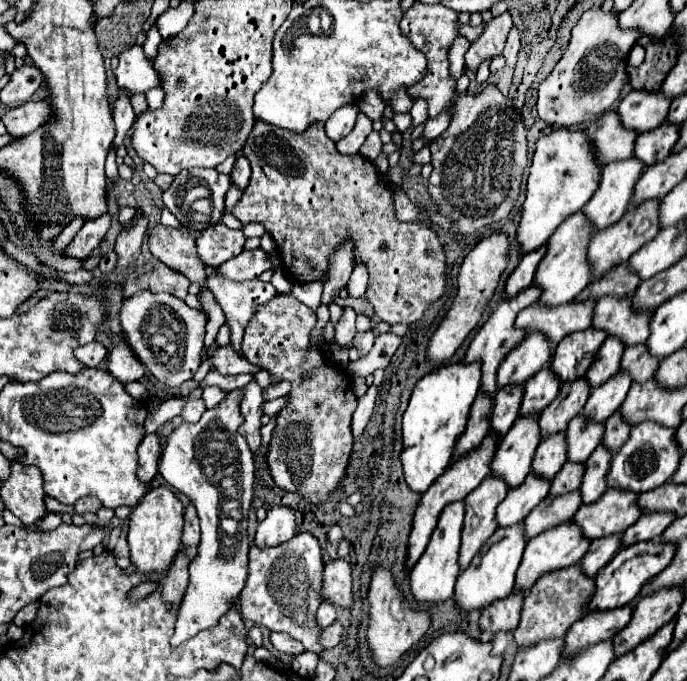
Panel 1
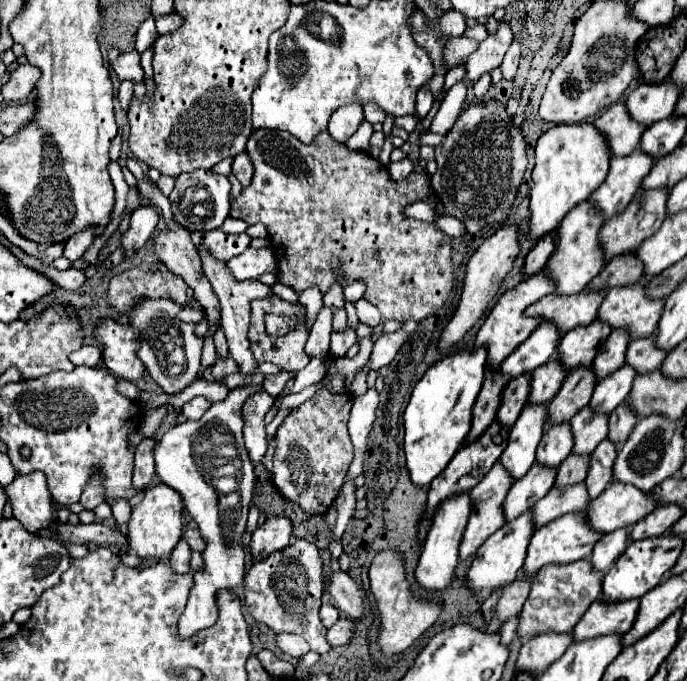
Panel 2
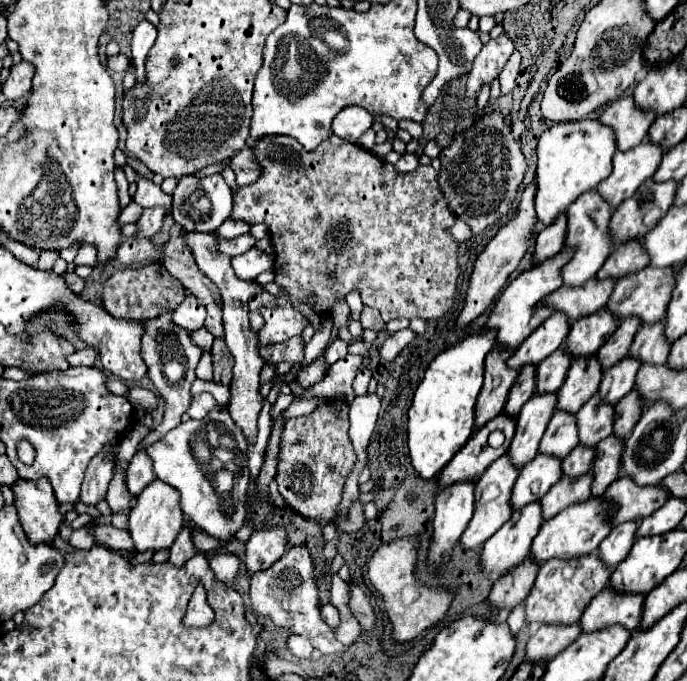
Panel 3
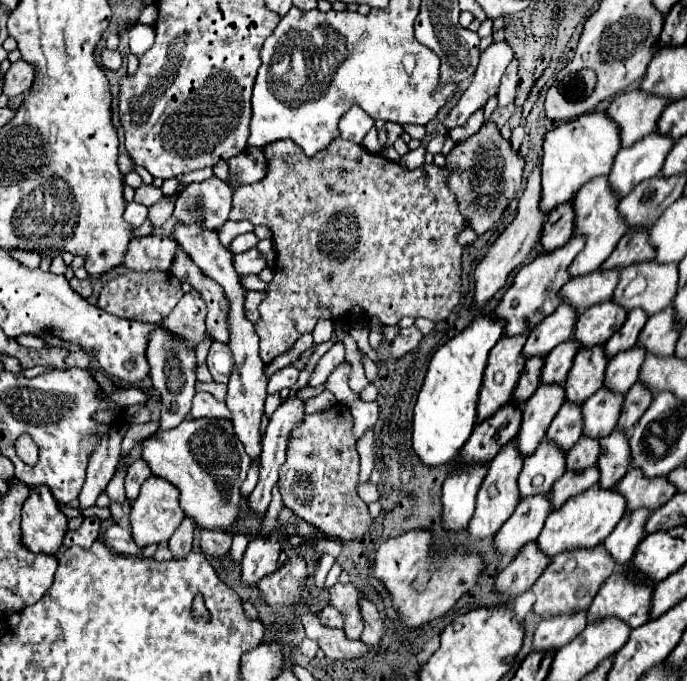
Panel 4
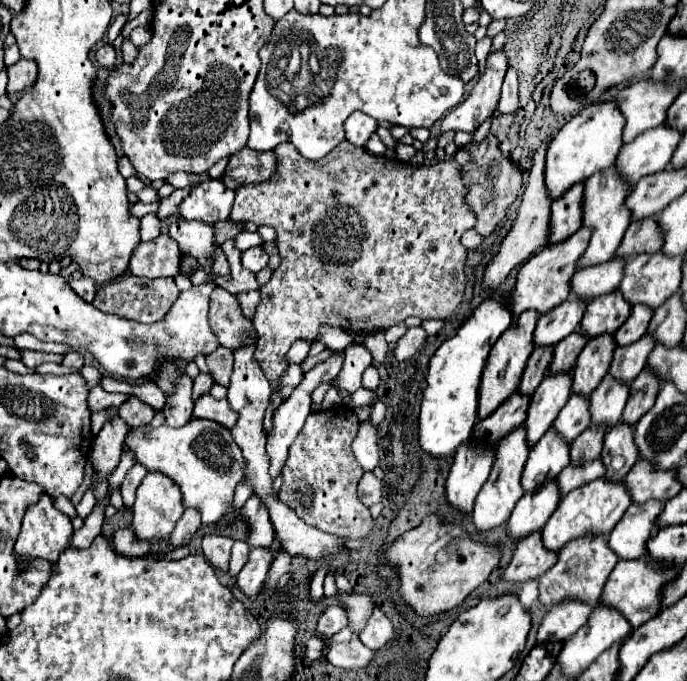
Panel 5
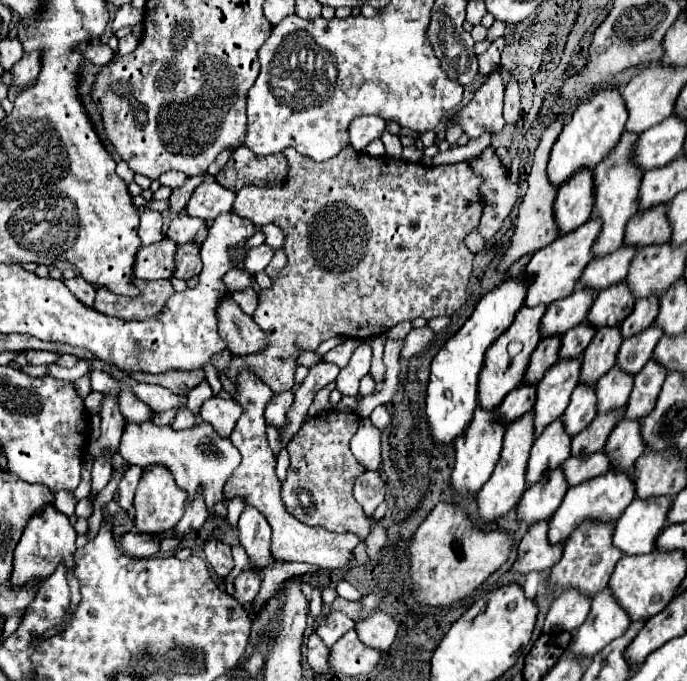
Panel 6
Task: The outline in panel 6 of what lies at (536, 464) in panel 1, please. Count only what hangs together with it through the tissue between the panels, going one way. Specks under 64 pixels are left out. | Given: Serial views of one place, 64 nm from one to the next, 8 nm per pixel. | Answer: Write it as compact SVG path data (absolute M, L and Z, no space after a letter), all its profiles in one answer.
M578 384L572 392L572 400L564 412L564 426L570 436L584 430L598 414L596 388L592 384Z

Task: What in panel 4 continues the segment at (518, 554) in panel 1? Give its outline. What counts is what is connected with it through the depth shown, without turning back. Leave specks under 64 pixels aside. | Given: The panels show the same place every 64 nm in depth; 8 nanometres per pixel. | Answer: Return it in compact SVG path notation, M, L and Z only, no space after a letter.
M546 494L520 500L514 514L508 518L508 522L504 522L494 538L494 544L502 552L502 556L514 558L524 544L536 540L550 512L552 504Z

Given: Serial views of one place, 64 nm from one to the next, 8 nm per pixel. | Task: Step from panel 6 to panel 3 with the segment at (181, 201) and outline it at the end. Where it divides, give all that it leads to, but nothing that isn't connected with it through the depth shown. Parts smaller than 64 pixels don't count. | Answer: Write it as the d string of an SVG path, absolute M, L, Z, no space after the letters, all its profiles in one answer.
M162 206L144 208L144 212L142 212L140 220L138 220L138 234L136 236L140 236L140 238L152 238L160 230L166 214L168 214L168 210L162 208Z

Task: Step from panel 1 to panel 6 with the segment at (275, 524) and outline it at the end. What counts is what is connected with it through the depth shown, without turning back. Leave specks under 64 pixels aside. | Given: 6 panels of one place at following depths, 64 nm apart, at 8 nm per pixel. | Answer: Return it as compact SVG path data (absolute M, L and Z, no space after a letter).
M240 572L234 580L232 598L238 600L242 606L250 604L260 590L260 582L262 582L262 576L256 576L256 572Z

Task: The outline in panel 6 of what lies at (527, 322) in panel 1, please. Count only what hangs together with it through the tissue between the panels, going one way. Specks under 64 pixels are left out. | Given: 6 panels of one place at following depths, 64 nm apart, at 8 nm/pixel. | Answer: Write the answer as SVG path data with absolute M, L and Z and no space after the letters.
M622 246L622 248L618 248L616 252L612 252L608 256L594 258L586 266L578 284L594 288L596 292L600 292L600 290L604 290L612 284L618 284L618 282L626 280L632 256L636 256L636 252L638 252L638 248Z

